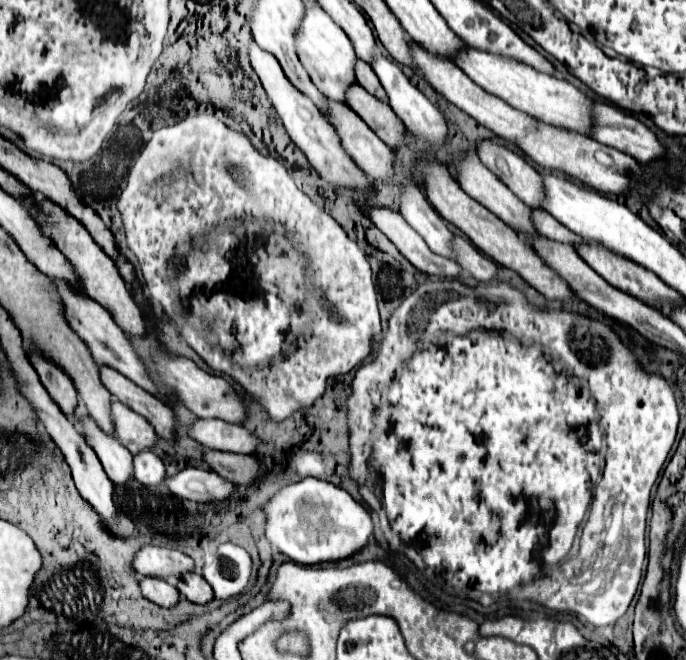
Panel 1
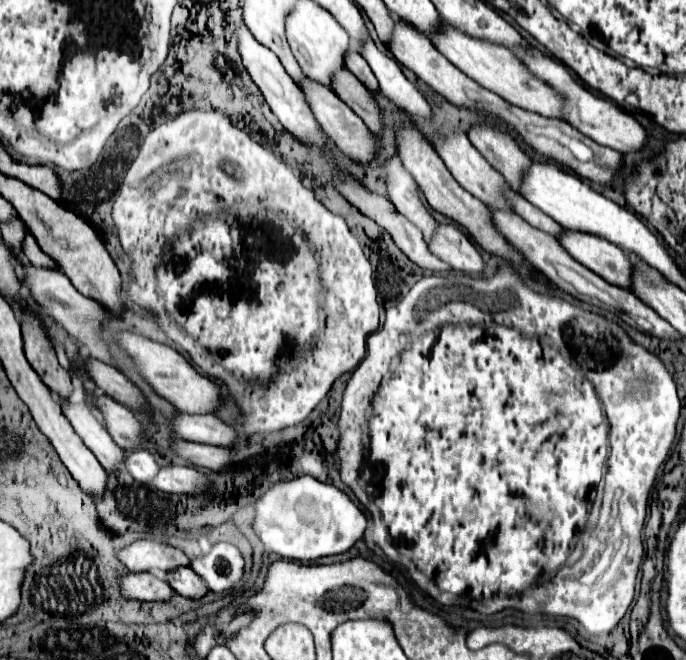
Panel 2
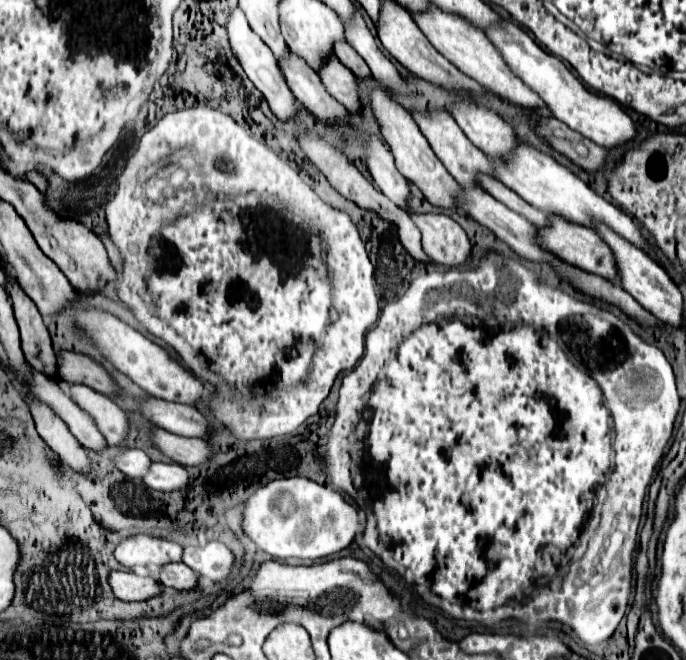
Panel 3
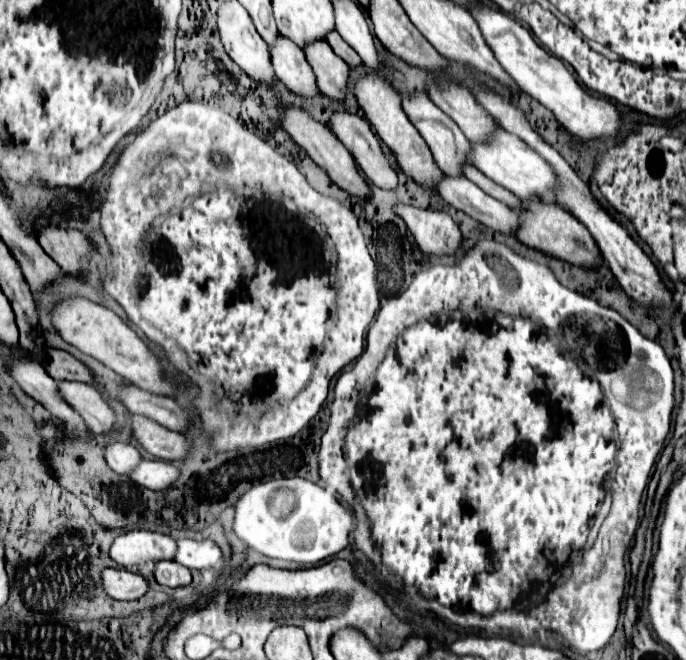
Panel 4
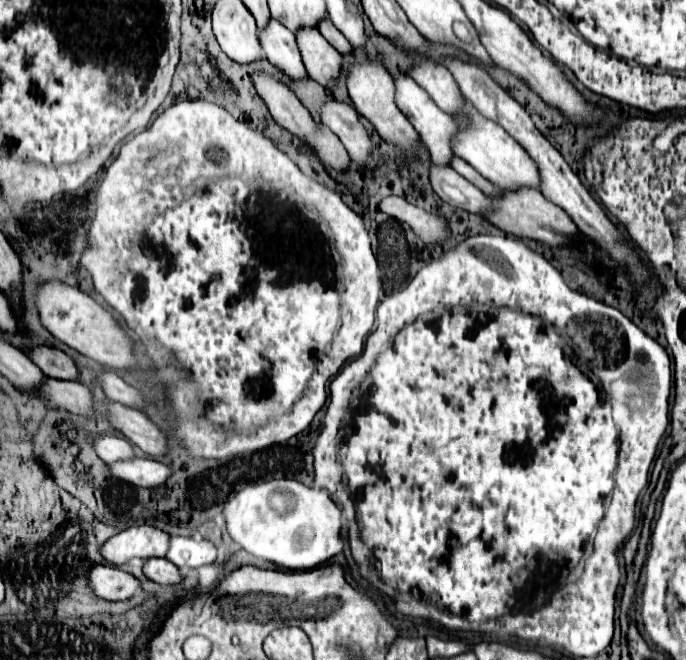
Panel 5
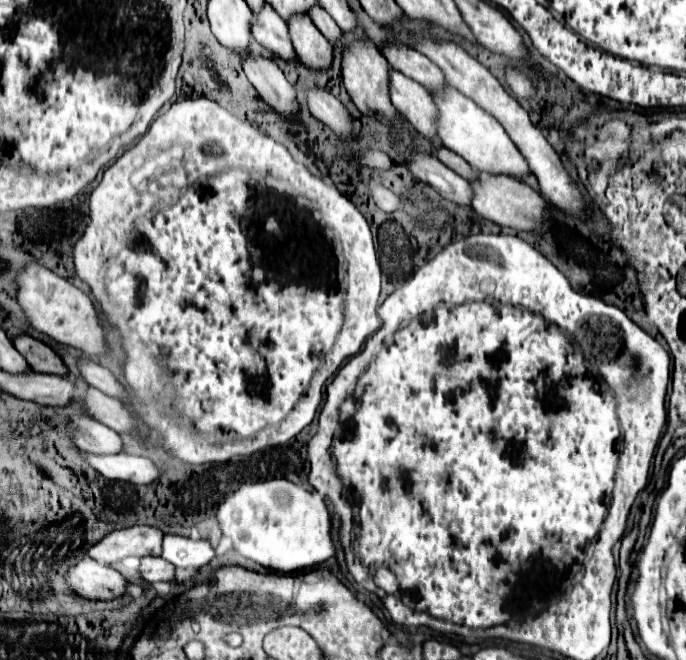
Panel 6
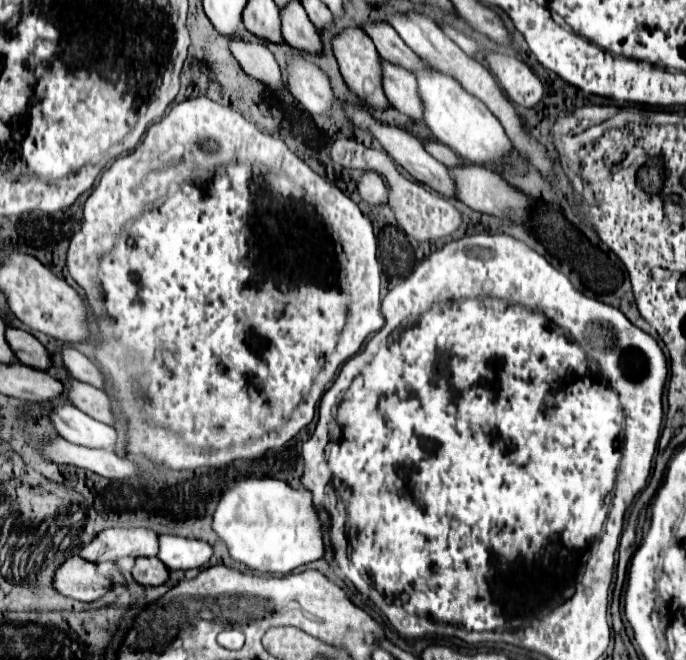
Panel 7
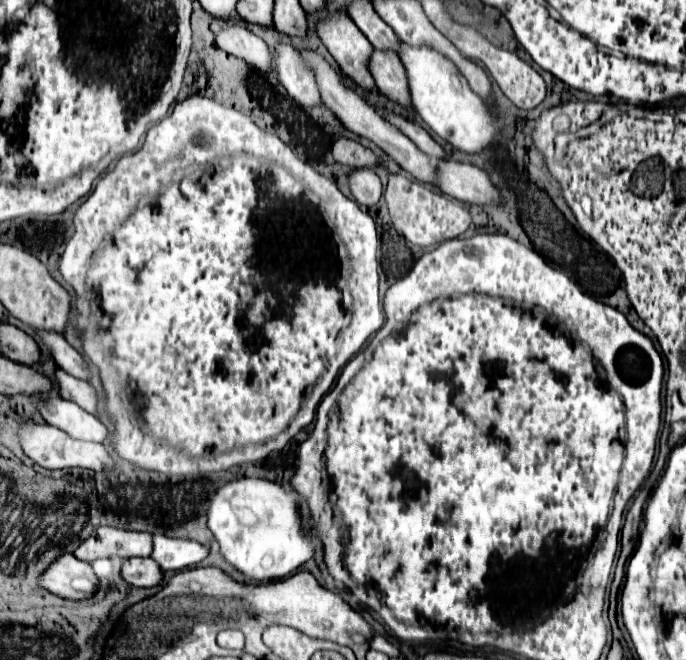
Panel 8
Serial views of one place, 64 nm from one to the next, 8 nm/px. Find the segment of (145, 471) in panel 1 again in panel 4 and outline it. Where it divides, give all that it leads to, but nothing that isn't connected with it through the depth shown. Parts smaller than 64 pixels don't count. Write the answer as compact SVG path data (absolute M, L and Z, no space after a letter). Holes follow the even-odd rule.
M116 442L116 444L110 444L106 448L106 462L108 462L108 466L114 472L128 474L128 472L132 472L142 462L142 454L132 444Z

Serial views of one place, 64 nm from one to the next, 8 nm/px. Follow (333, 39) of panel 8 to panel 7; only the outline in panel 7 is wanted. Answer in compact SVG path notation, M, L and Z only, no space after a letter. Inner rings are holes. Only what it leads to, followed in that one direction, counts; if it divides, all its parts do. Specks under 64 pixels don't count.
M348 28L332 40L332 46L334 46L334 56L340 64L342 78L346 82L346 86L358 96L362 106L372 106L372 108L380 108L380 110L390 108L390 102L386 100L384 88L382 88L382 58L378 54L376 46L372 44L372 38L366 36L364 30Z

